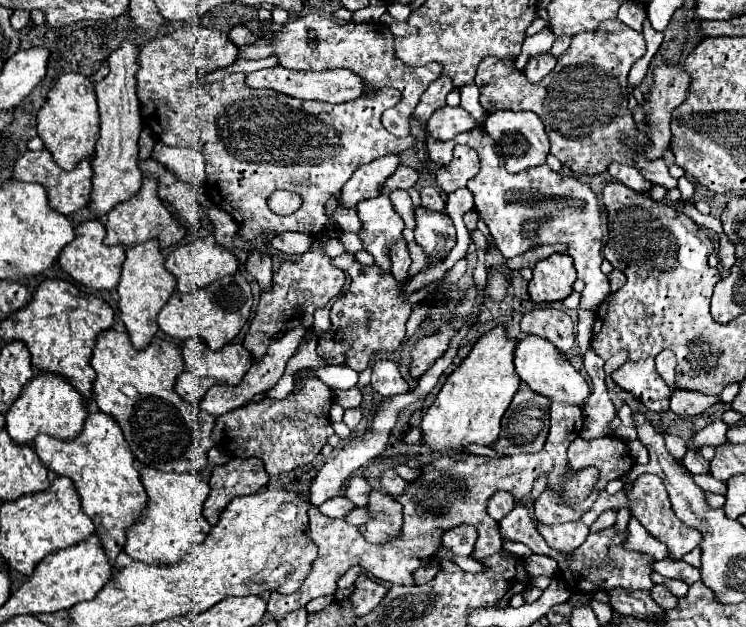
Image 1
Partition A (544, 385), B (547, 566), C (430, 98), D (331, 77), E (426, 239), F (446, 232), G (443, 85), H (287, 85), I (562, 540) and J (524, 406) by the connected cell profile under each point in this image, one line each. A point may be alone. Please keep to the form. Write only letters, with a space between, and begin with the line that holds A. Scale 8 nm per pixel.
A
B
C G
D H
E F
I
J

